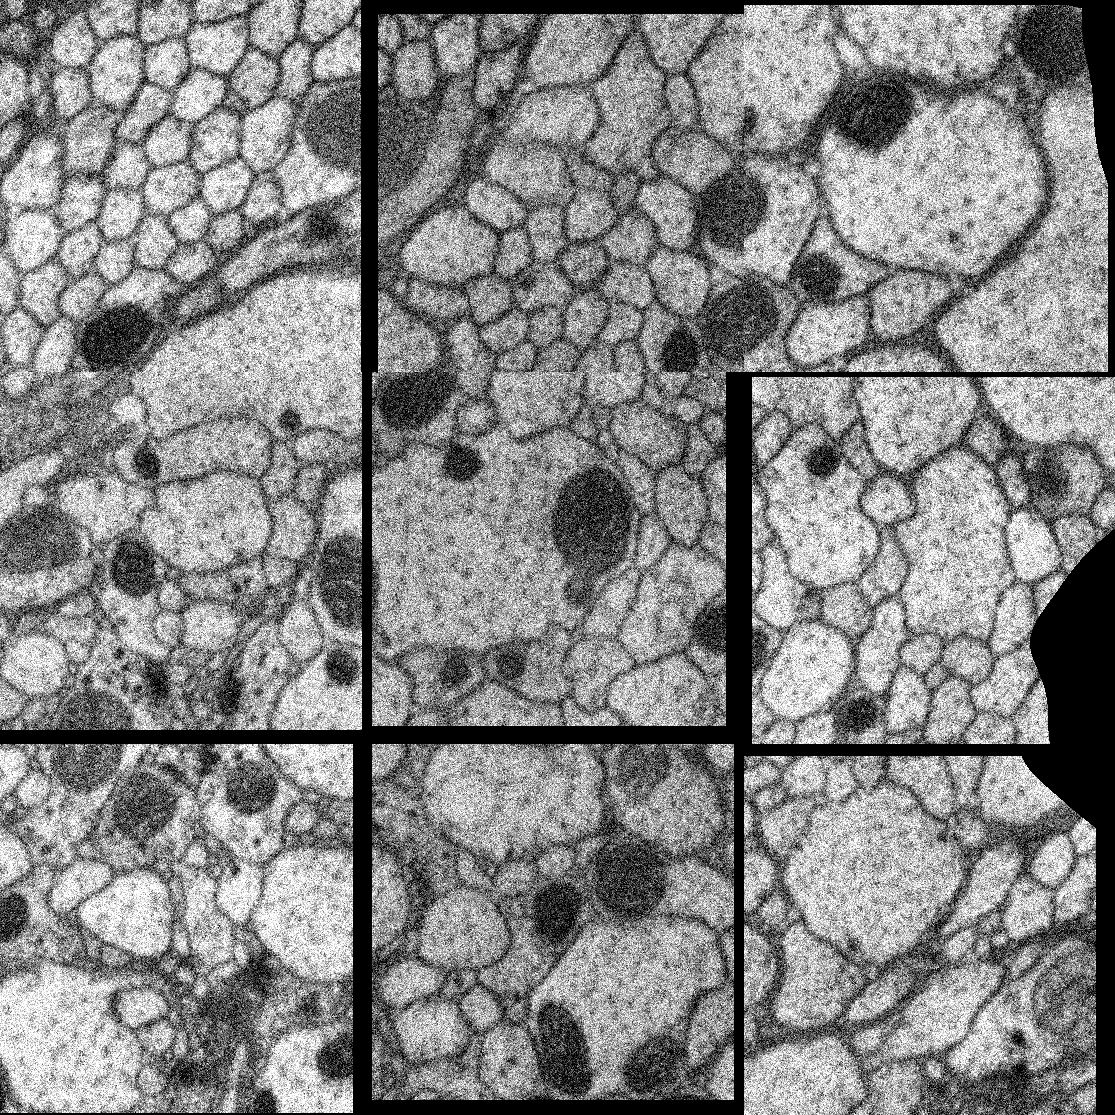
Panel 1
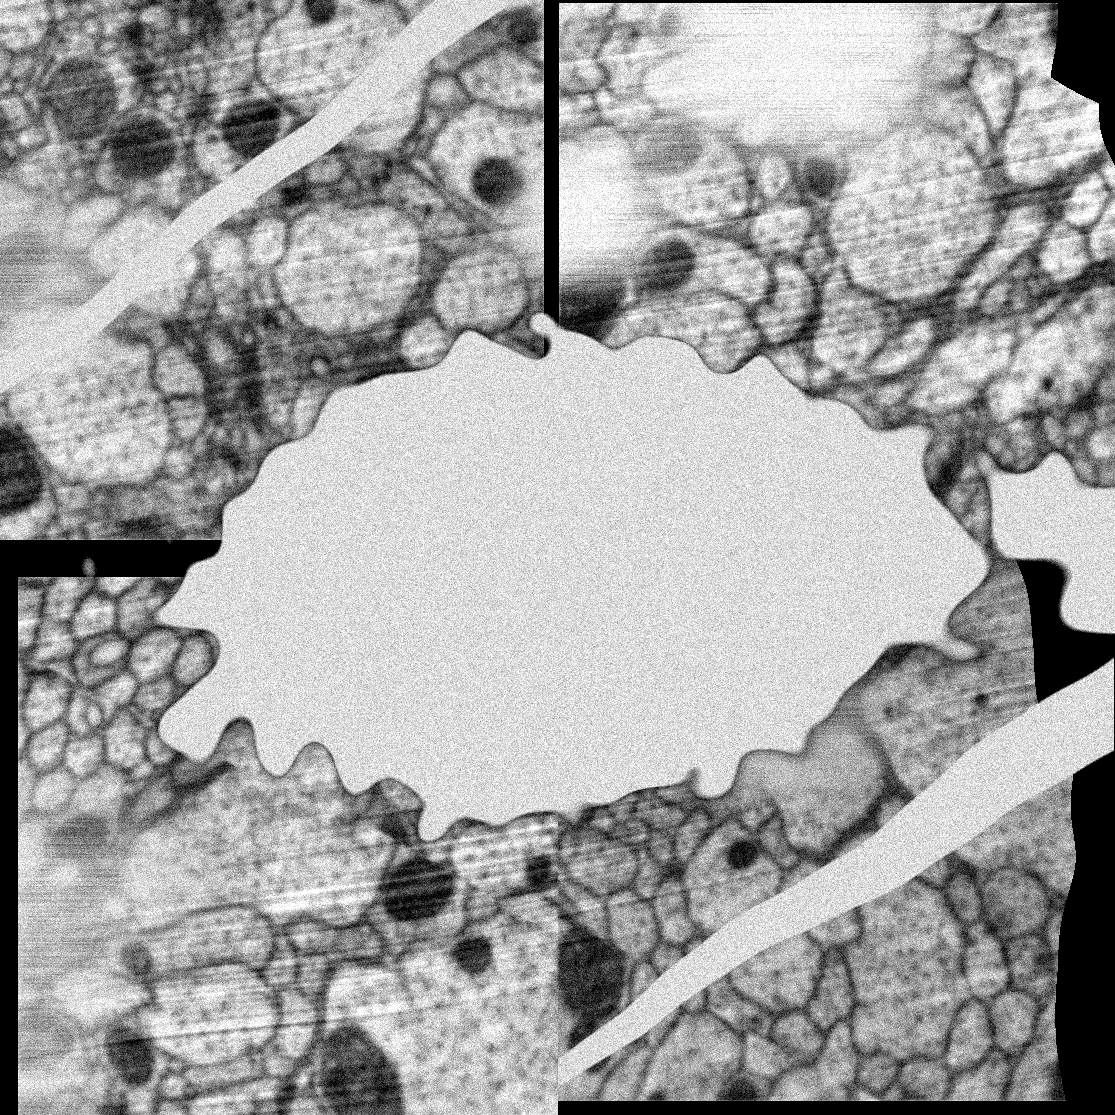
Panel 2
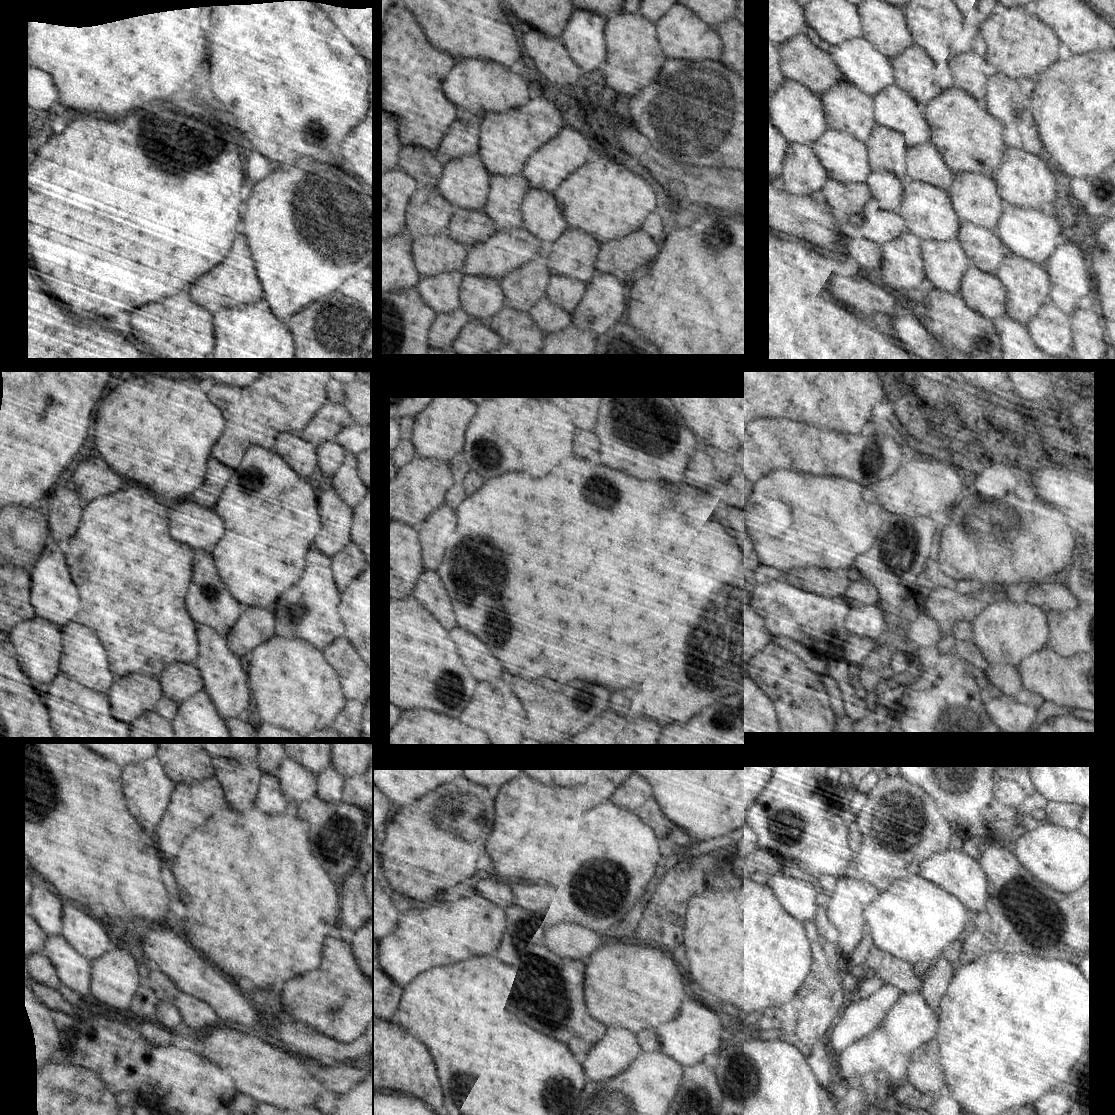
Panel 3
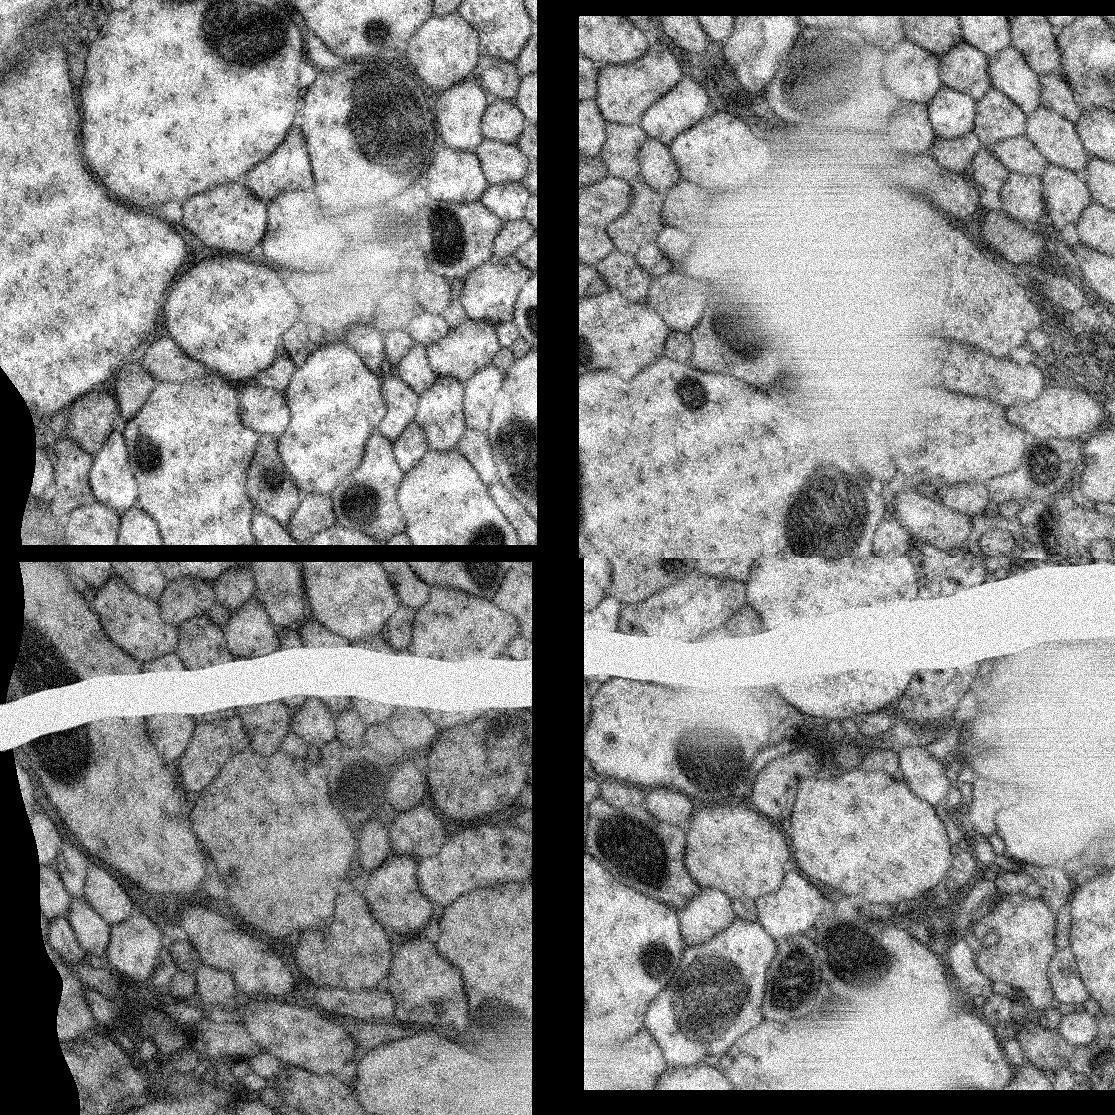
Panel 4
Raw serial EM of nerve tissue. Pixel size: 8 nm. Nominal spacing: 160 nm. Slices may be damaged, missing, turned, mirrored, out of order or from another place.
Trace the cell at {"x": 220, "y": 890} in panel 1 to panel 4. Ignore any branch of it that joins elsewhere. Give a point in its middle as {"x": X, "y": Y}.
{"x": 926, "y": 777}

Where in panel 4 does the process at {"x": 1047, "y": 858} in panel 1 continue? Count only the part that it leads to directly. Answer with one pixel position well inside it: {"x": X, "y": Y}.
{"x": 102, "y": 889}

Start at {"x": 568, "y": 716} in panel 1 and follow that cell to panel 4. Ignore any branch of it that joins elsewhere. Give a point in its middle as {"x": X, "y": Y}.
{"x": 601, "y": 624}

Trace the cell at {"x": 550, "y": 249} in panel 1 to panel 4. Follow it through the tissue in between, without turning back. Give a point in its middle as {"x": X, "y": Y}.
{"x": 620, "y": 152}

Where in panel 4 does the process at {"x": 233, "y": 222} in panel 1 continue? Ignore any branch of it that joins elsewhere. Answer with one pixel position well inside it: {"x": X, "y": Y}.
{"x": 954, "y": 154}

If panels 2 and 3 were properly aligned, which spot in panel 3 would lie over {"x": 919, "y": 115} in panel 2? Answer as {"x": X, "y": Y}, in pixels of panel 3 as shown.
{"x": 227, "y": 806}

